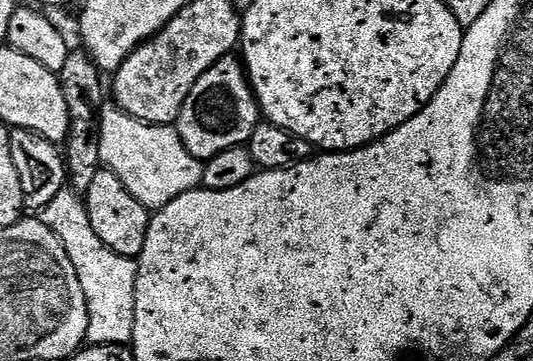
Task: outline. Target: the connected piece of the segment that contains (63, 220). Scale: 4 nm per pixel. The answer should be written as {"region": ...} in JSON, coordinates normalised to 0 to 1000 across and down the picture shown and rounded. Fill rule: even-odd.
{"region":[[[120,521],[107,548],[79,579],[73,607],[109,648],[122,681],[129,720],[144,748],[146,778],[159,809],[167,859],[167,914],[163,939],[169,956],[220,956],[244,950],[250,892],[255,886],[255,765],[259,729],[240,709],[220,706],[205,693],[189,659],[182,657],[167,609],[161,557],[139,524]]]}

